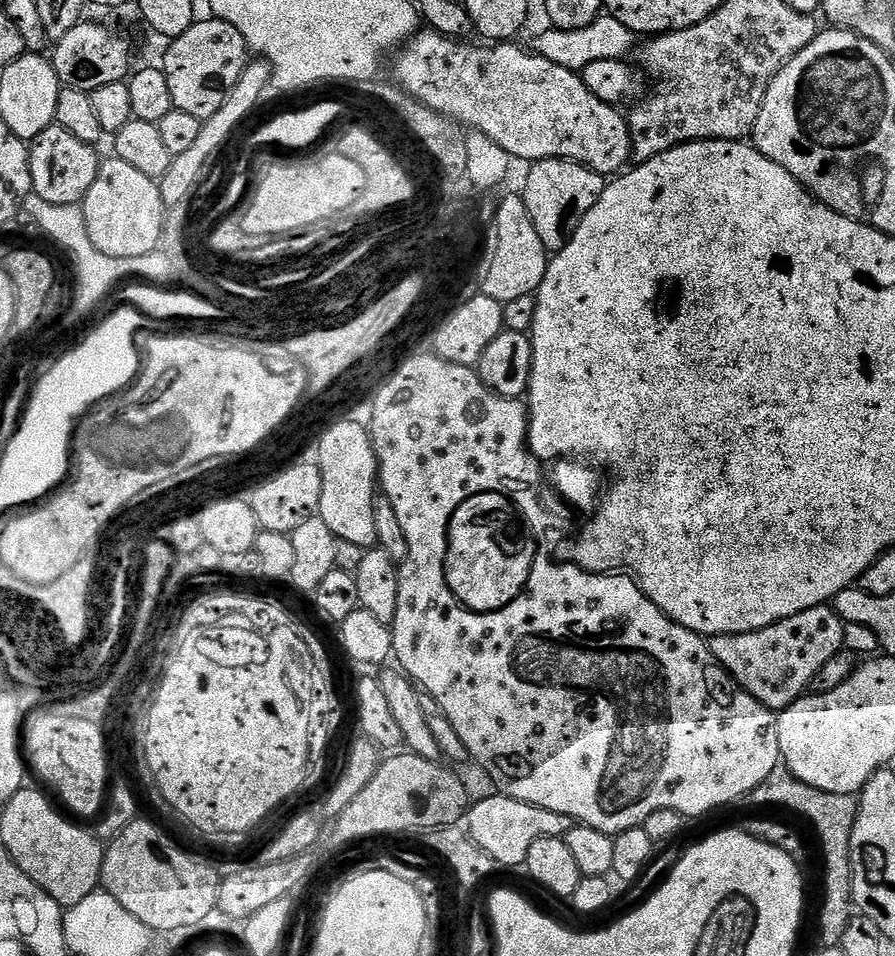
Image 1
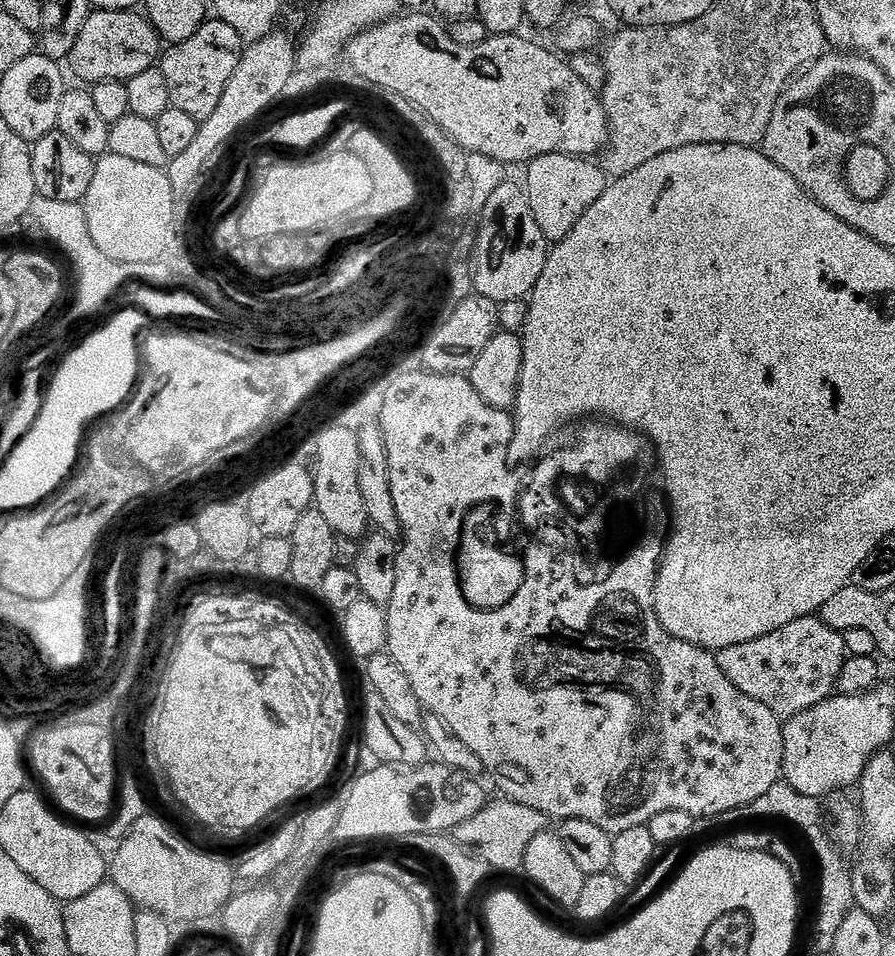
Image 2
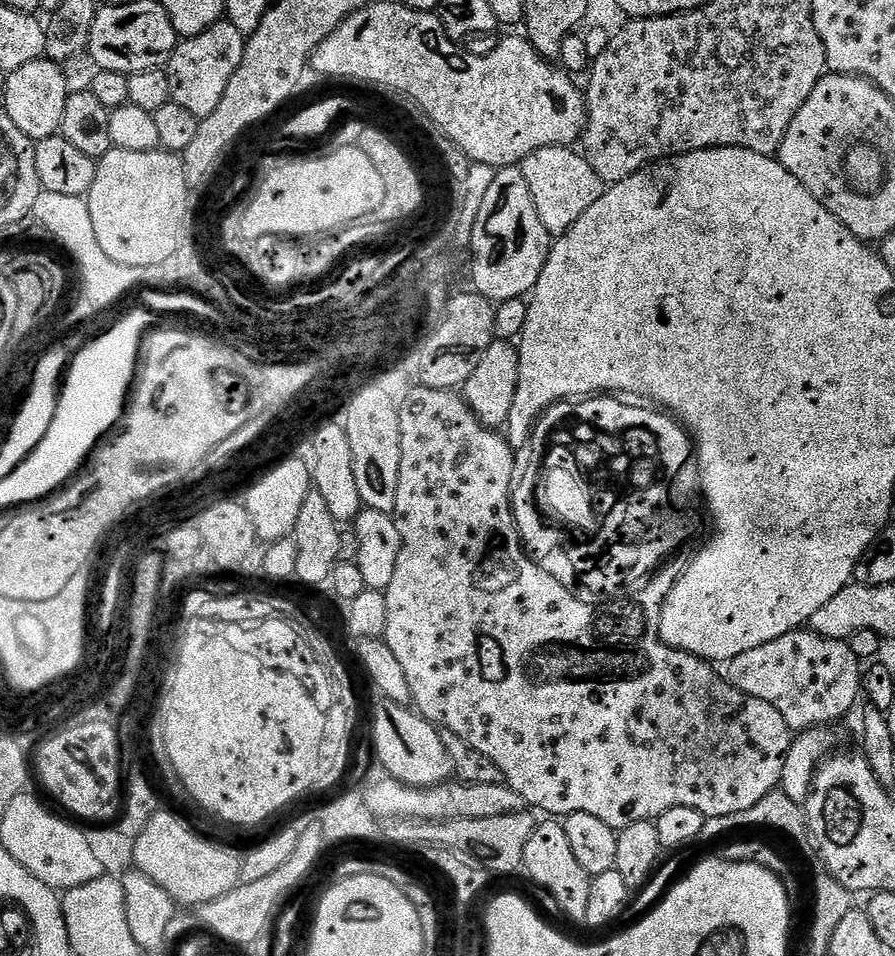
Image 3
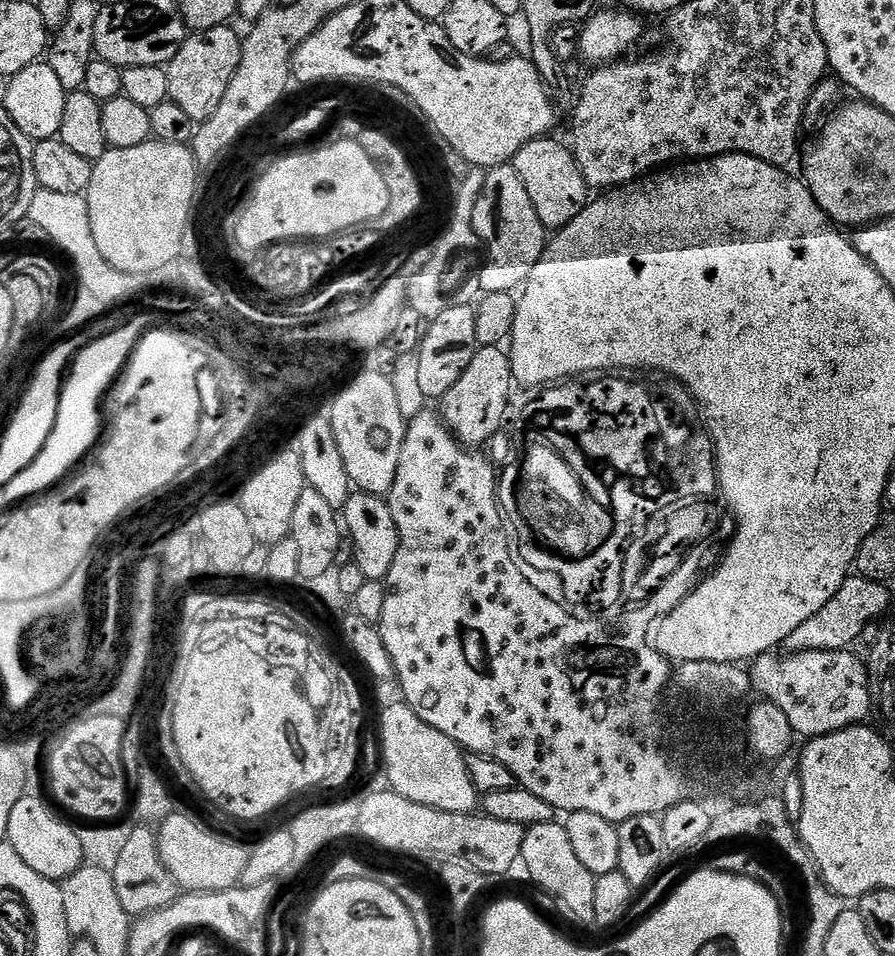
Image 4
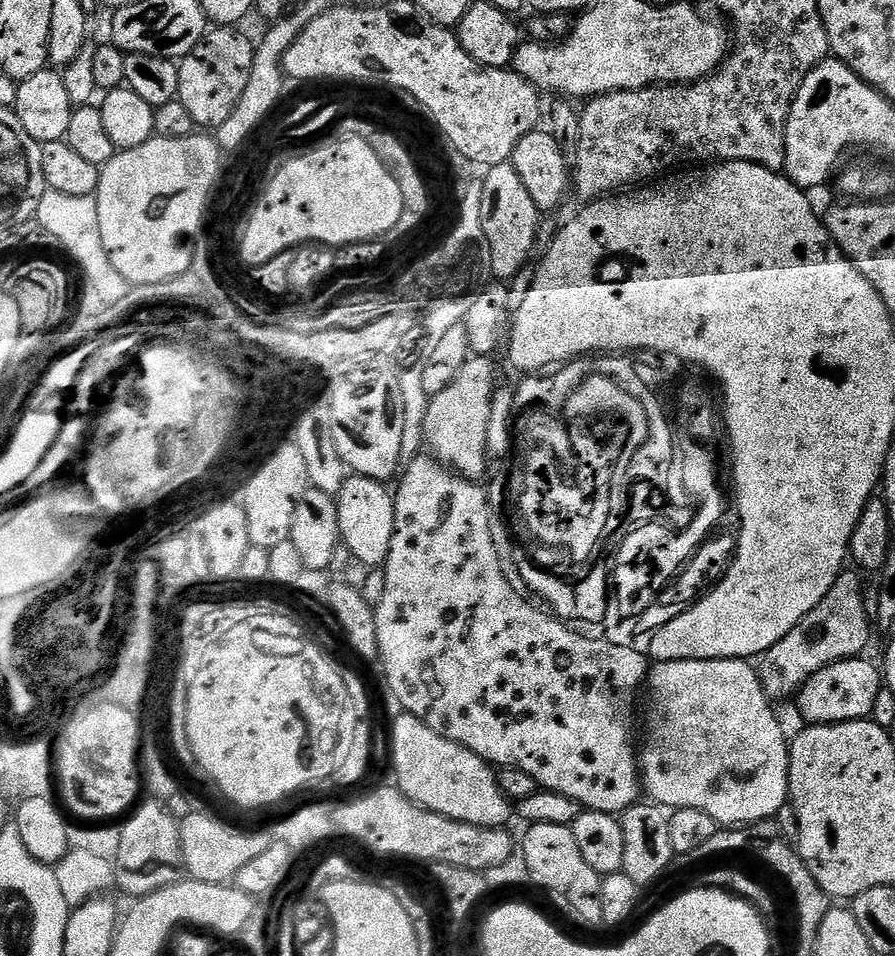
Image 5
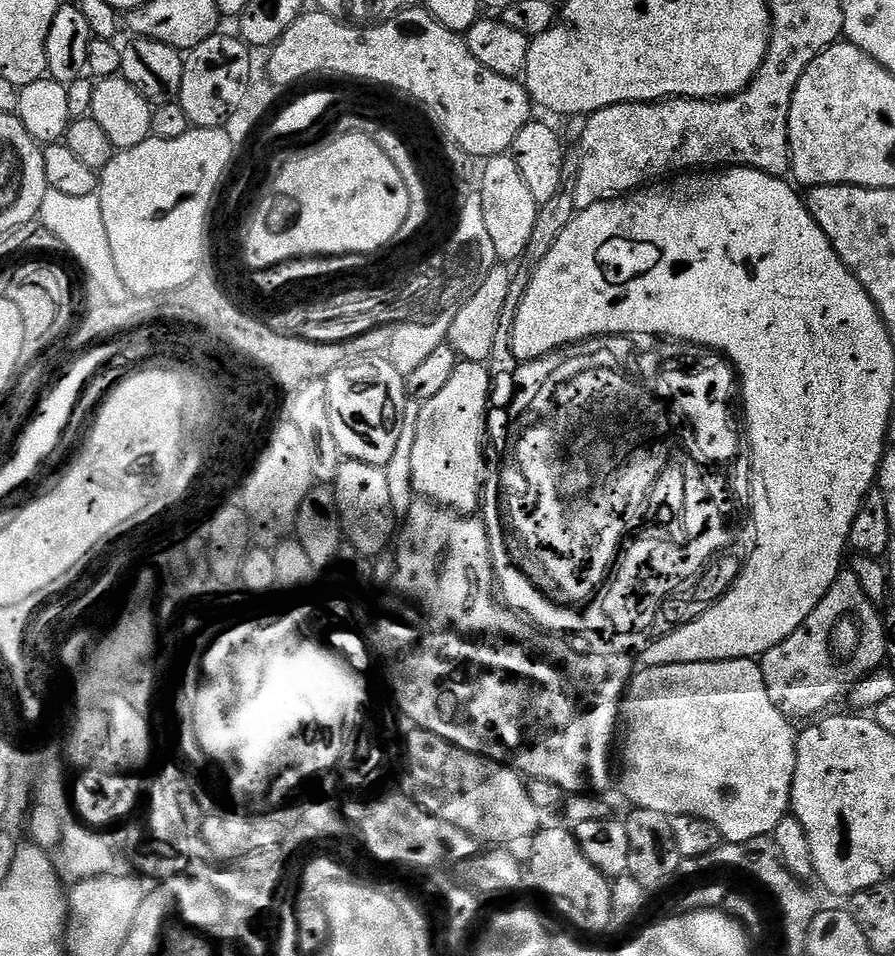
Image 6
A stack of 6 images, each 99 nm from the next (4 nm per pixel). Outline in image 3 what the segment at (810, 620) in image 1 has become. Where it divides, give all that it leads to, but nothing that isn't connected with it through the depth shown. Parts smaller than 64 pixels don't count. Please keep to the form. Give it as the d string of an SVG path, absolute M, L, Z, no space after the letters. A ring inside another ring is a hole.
M797 630L790 634L782 634L782 638L774 638L774 642L766 642L766 646L758 646L754 650L746 650L746 654L738 654L738 658L727 661L726 679L738 690L742 690L742 694L746 694L750 698L762 698L762 702L770 702L770 706L774 706L774 710L778 710L778 714L782 714L782 718L786 718L789 728L797 733L802 733L807 728L822 728L831 725L831 720L840 720L852 707L856 704L856 699L862 696L862 662L854 654L854 650L850 650L847 640L831 640L825 636L820 636L817 632L811 630Z

